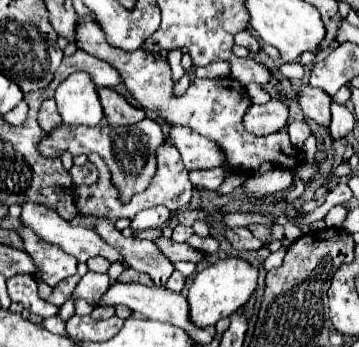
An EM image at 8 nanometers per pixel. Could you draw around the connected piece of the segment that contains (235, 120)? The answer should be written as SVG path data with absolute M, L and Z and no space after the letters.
M90 18L78 20L74 44L78 44L80 50L84 50L96 58L110 62L110 66L118 70L130 96L144 110L152 110L164 122L188 126L188 128L196 130L198 134L214 140L220 146L220 150L226 158L226 166L232 172L252 174L252 172L258 172L258 168L264 162L272 162L276 168L282 168L282 170L298 168L300 164L304 164L302 148L296 148L290 144L286 130L280 130L280 132L274 132L268 136L254 136L254 134L246 132L246 128L242 126L242 116L250 106L250 96L248 96L244 84L236 82L234 78L230 78L230 76L216 78L216 80L194 78L184 96L174 96L172 90L168 88L168 86L174 86L174 82L172 82L170 64L166 60L156 58L152 52L148 52L144 48L136 50L136 52L122 52L122 50L112 48L106 42L104 32L100 30L100 26L94 20L90 20Z

